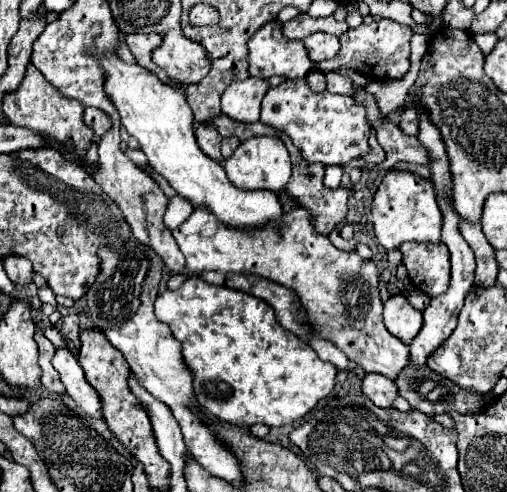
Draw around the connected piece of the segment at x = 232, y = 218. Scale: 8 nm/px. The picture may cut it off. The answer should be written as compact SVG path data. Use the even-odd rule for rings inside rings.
M106 52L98 64L104 72L104 92L114 104L122 128L140 142L150 166L164 176L180 196L188 198L196 208L208 208L220 222L238 228L260 228L282 216L282 206L274 192L236 188L224 168L198 148L192 110L182 90L164 84L138 64L120 60L114 52Z

